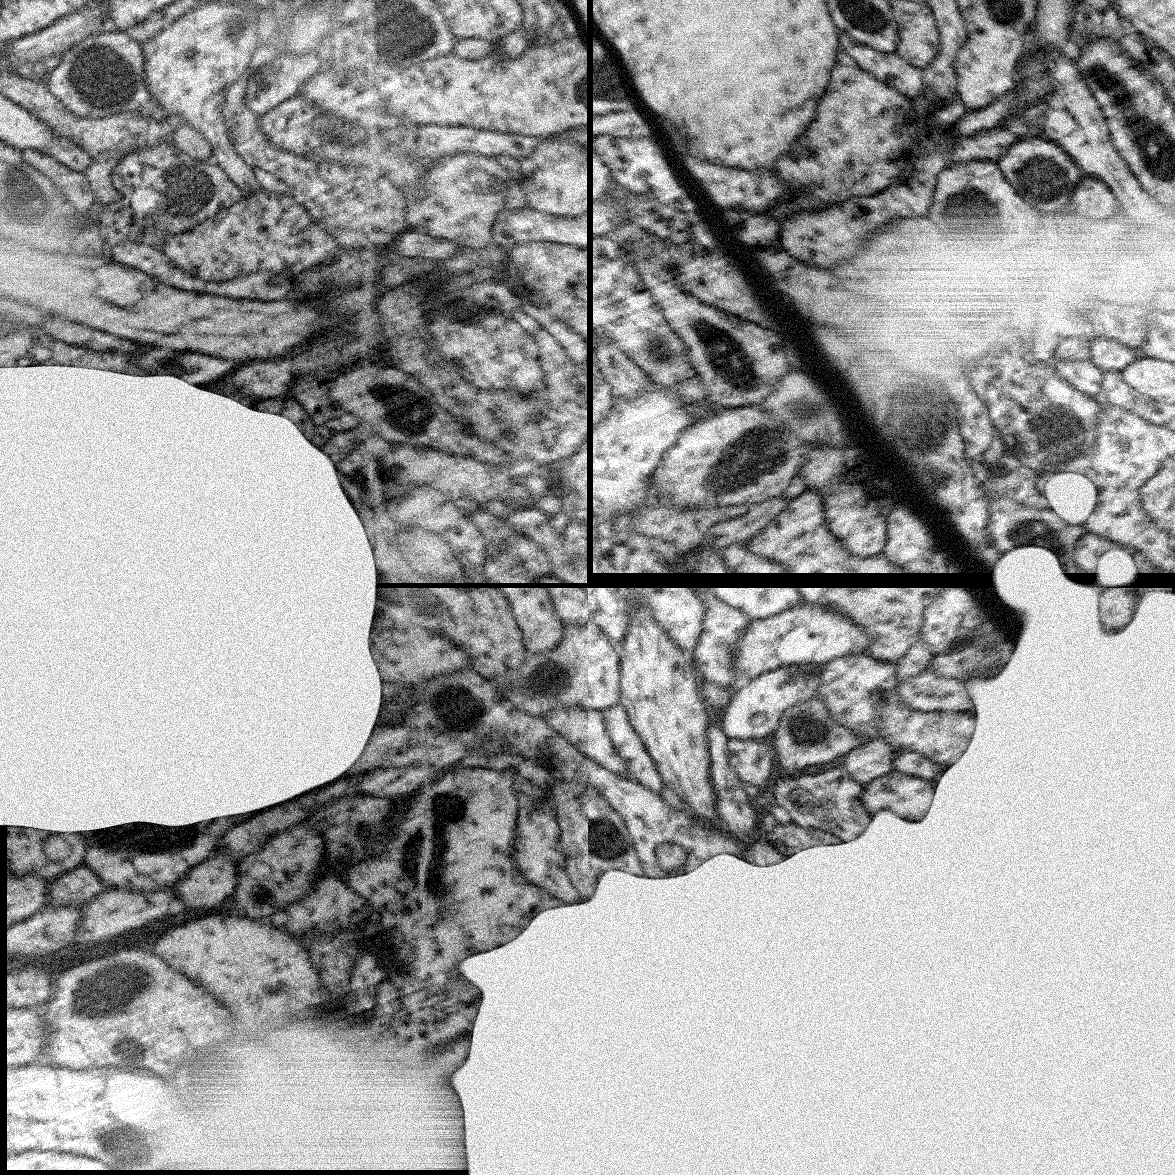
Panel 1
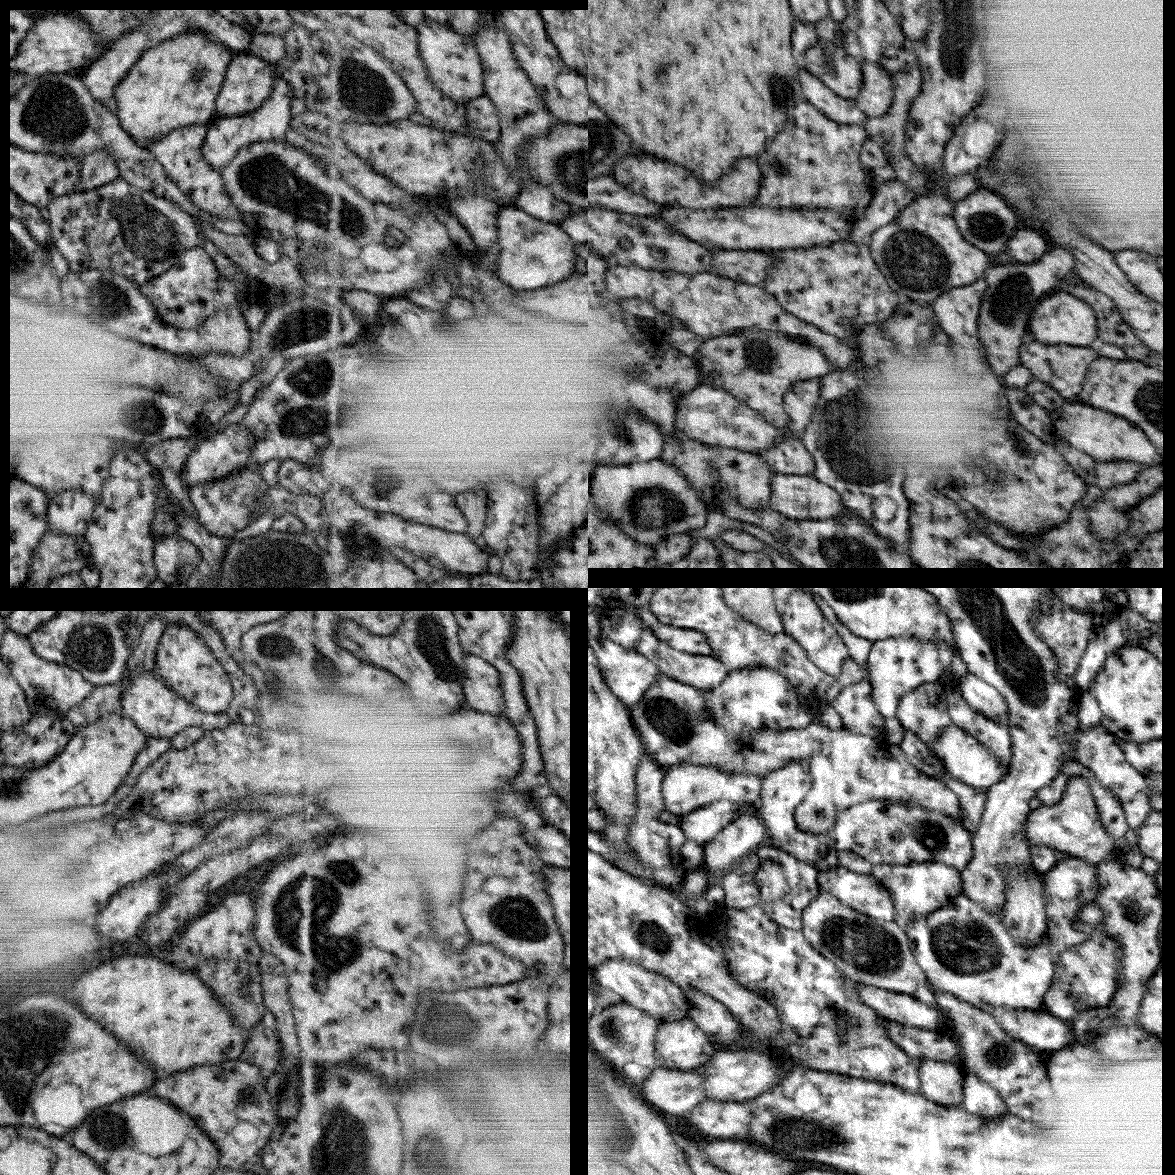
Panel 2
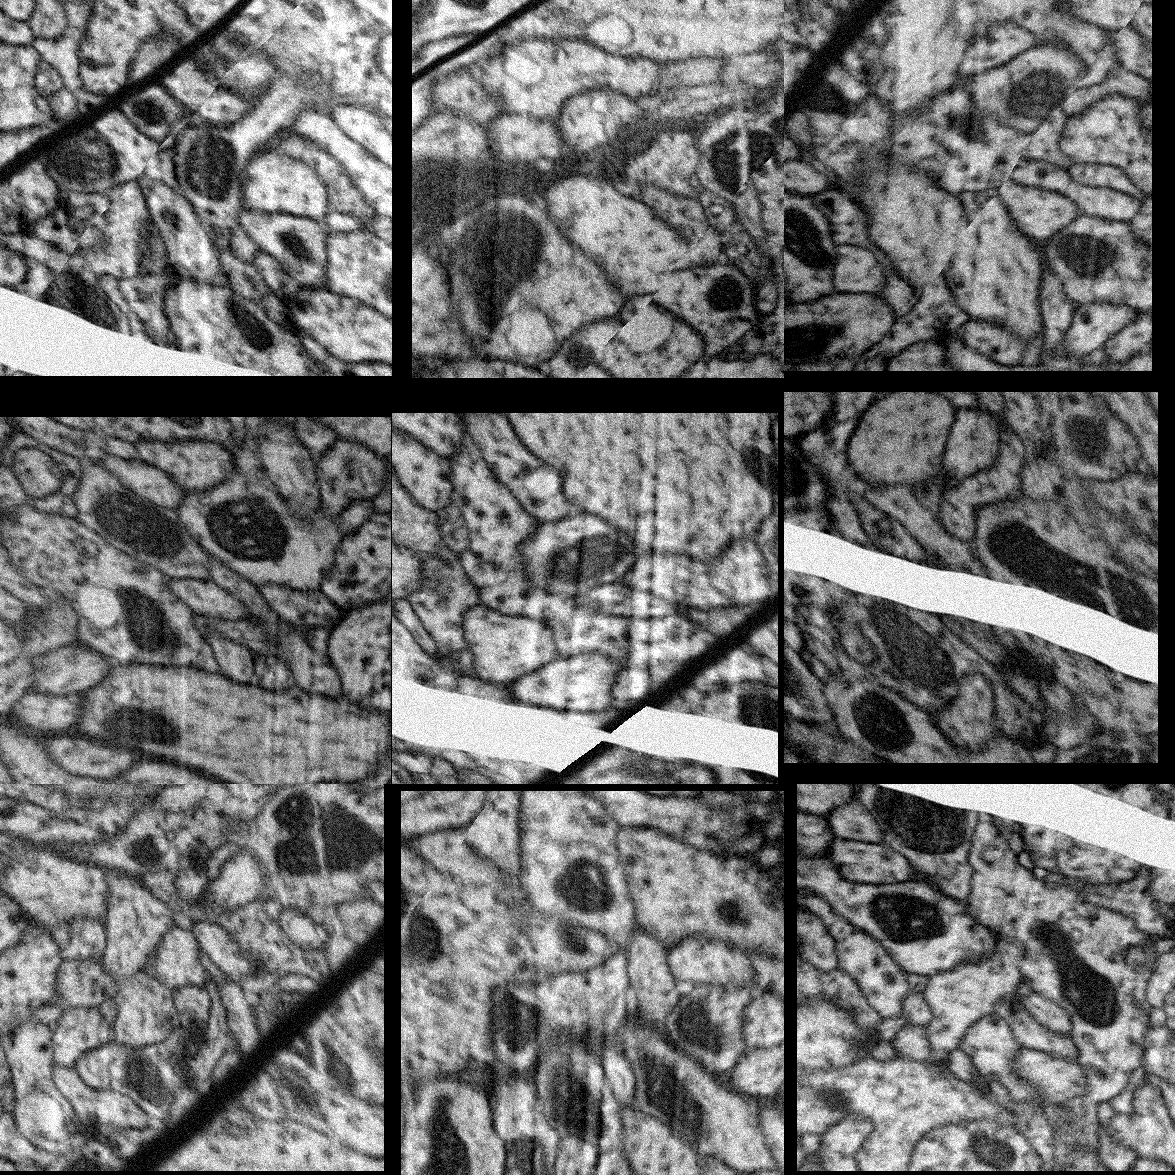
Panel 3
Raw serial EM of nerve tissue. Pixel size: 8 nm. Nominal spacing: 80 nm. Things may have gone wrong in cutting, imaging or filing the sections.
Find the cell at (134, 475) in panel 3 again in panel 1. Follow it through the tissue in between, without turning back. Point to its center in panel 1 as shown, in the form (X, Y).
(895, 797)

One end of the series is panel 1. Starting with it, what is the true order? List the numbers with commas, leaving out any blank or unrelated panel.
1, 2, 3

